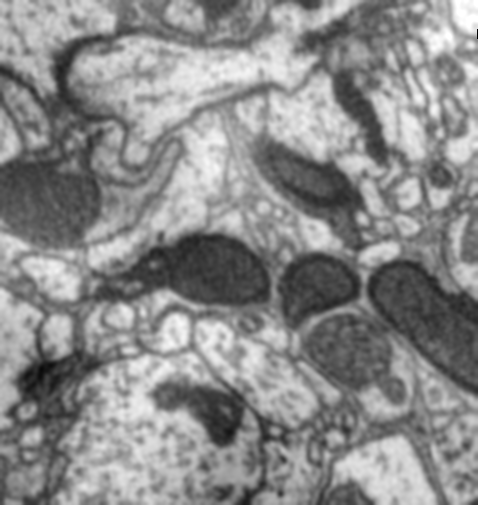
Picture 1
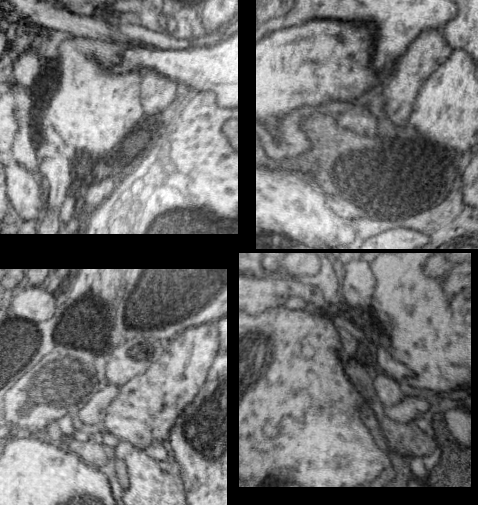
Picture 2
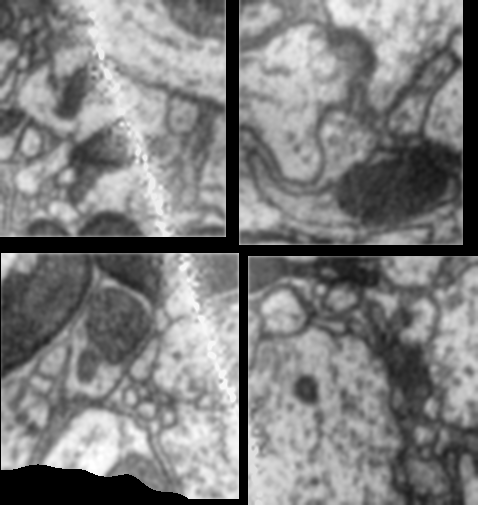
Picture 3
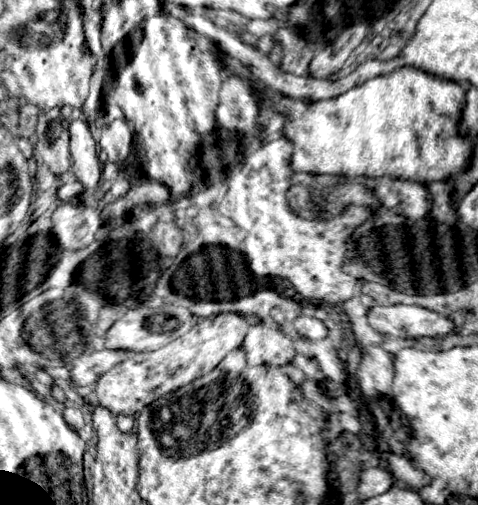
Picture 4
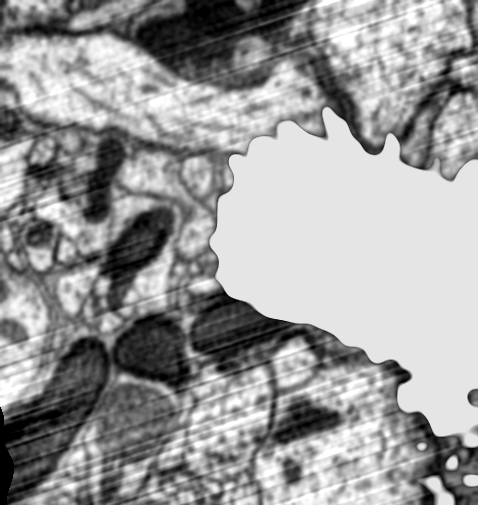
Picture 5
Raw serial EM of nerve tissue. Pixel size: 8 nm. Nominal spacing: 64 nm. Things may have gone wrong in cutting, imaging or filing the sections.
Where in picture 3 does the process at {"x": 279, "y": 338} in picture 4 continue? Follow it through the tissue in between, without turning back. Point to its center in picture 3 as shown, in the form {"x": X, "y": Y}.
{"x": 282, "y": 309}

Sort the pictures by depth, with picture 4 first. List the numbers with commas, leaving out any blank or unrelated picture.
4, 2, 1, 3, 5

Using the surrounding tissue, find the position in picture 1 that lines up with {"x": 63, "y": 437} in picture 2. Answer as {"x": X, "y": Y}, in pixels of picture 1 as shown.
{"x": 358, "y": 420}

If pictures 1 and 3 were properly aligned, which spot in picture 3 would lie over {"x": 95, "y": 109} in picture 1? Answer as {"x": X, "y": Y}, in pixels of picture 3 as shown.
{"x": 348, "y": 99}

